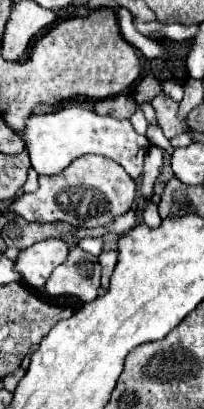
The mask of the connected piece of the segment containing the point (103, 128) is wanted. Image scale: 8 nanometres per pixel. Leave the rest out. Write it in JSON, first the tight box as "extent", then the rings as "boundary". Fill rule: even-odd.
{"extent":[23,107,149,181],"boundary":[[[65,107],[49,115],[31,115],[25,123],[23,139],[31,155],[31,165],[39,175],[61,173],[77,157],[97,153],[119,163],[127,171],[127,175],[137,181],[143,175],[143,157],[149,149],[147,137],[137,135],[127,119],[97,115],[95,111],[83,107]]]}

